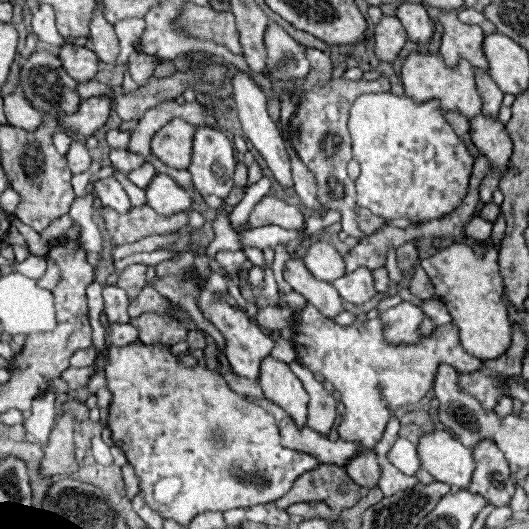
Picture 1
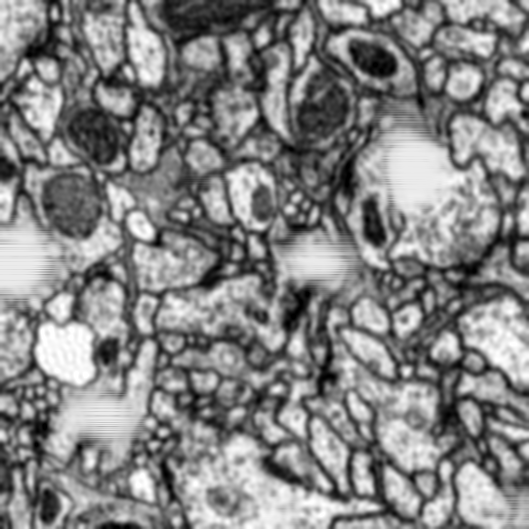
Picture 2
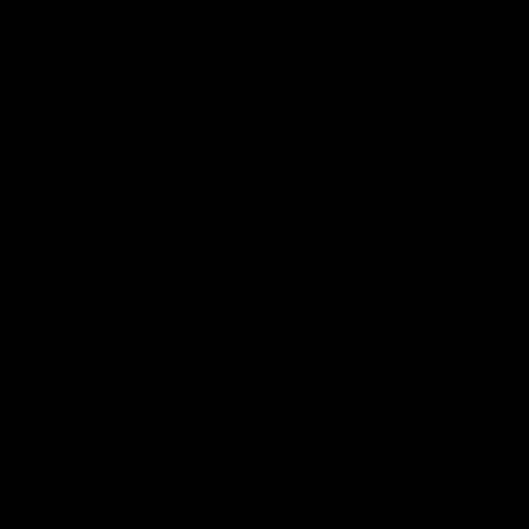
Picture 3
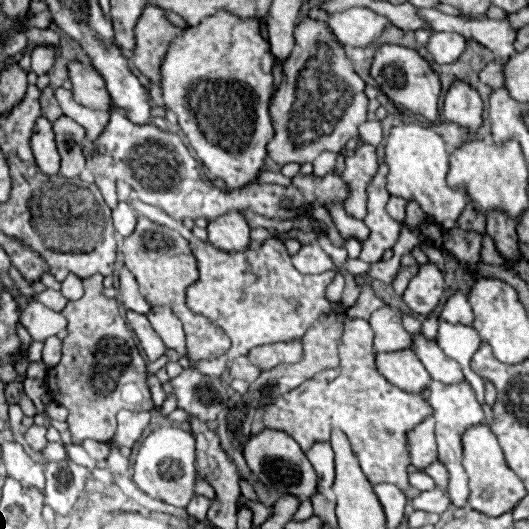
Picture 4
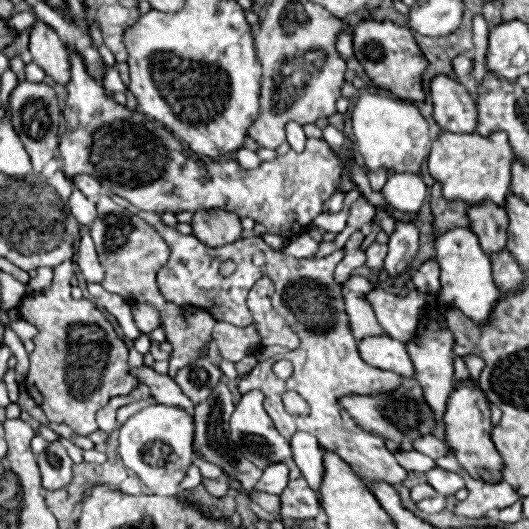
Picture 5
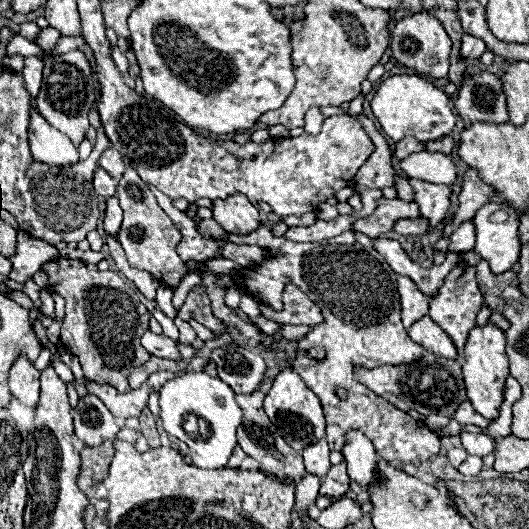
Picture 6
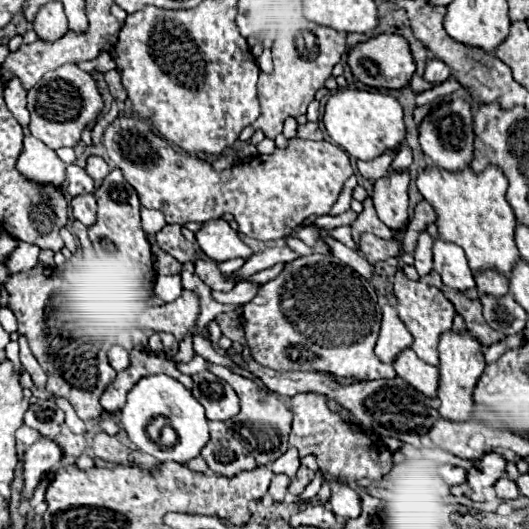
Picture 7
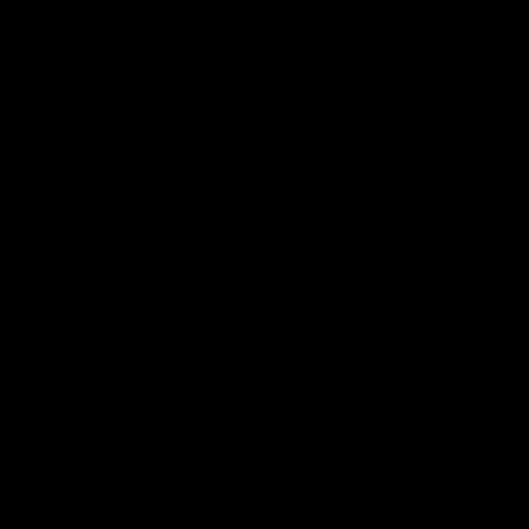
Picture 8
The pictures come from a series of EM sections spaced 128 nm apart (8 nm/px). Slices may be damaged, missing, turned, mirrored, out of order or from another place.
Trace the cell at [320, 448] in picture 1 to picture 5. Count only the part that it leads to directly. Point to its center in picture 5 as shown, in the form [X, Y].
[254, 433]

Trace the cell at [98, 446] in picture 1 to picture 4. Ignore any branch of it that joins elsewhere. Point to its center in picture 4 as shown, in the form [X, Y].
[165, 470]

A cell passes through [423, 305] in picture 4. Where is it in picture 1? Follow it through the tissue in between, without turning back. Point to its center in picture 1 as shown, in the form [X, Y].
[358, 288]

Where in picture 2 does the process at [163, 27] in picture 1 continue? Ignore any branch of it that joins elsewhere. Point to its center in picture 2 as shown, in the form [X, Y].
[263, 37]

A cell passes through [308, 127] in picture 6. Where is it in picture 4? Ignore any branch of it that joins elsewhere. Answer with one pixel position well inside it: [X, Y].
[326, 162]

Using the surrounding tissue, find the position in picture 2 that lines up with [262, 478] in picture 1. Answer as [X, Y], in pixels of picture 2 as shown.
[302, 527]

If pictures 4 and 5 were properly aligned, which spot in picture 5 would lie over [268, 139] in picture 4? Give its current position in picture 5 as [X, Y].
[246, 123]

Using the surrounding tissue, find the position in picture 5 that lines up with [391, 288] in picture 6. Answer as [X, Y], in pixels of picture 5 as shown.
[351, 313]

